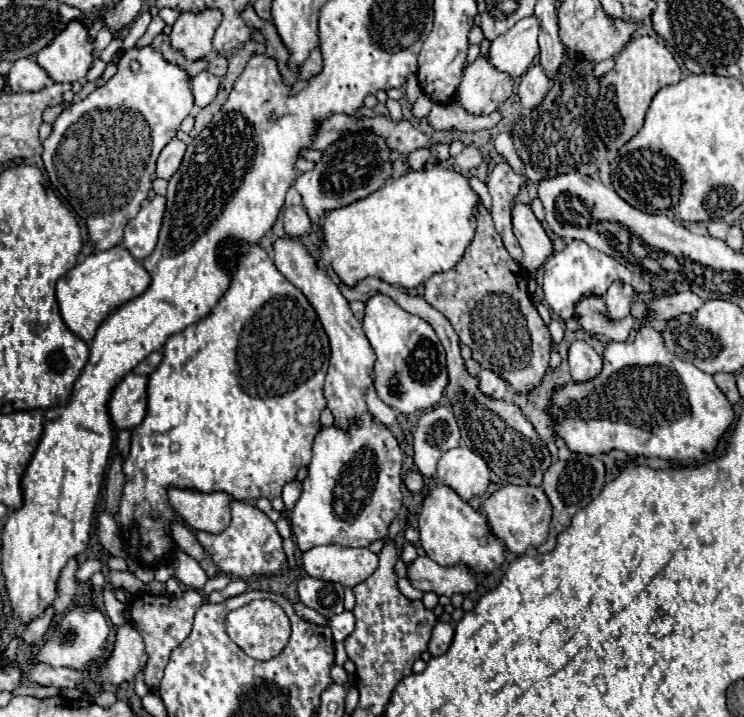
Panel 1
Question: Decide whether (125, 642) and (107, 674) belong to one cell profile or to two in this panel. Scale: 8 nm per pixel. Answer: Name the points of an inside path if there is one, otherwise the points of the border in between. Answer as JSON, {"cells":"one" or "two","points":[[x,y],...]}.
{"cells":"one","points":[[120,658]]}

